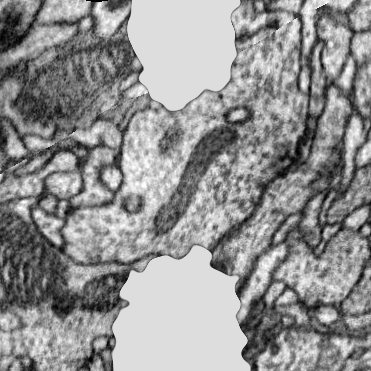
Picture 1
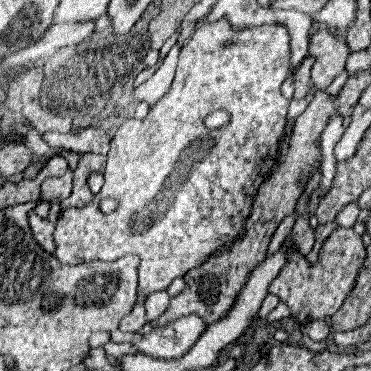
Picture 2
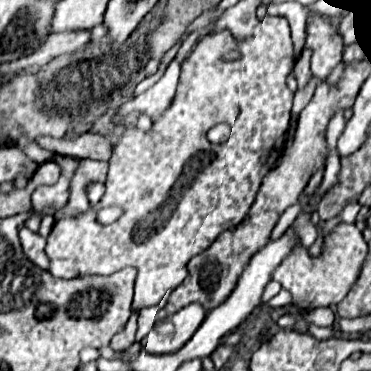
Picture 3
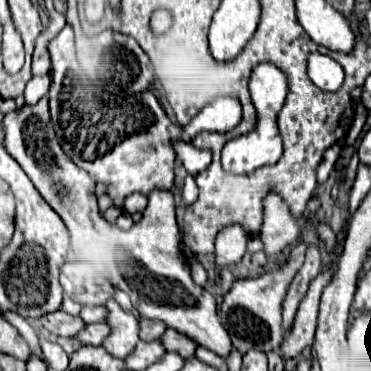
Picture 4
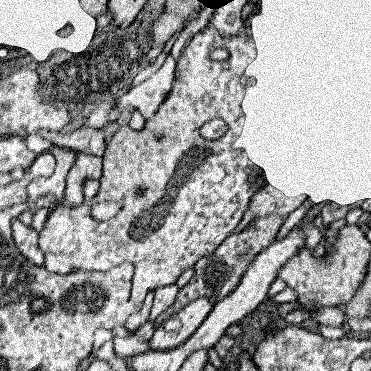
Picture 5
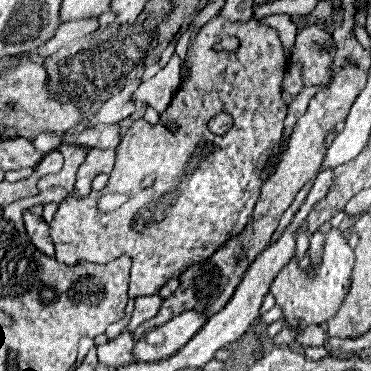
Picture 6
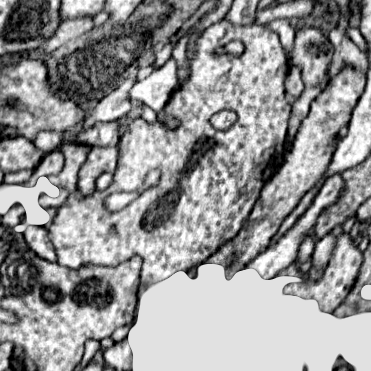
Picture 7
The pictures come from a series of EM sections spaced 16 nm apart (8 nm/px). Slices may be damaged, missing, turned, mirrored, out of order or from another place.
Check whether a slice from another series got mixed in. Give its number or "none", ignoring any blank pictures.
4

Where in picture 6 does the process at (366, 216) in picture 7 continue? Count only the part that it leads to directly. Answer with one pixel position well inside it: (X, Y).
(363, 200)

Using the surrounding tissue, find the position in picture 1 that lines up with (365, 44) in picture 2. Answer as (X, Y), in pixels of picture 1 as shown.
(366, 26)

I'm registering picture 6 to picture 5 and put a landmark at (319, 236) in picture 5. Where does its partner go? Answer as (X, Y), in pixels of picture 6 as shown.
(306, 242)

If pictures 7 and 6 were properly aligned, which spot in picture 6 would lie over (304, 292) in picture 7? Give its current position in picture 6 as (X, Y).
(305, 292)

